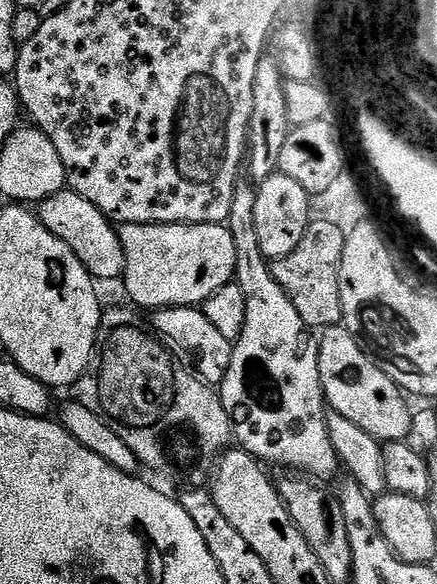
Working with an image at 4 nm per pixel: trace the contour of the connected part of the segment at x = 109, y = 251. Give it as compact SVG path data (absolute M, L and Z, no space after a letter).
M64 188L37 203L36 213L48 232L64 240L64 244L68 244L68 248L76 252L80 264L84 264L84 268L94 279L102 281L103 278L110 282L113 278L121 279L125 275L124 248L120 244L115 223L104 212L100 212L96 204L84 200L84 196L80 196L75 190Z

